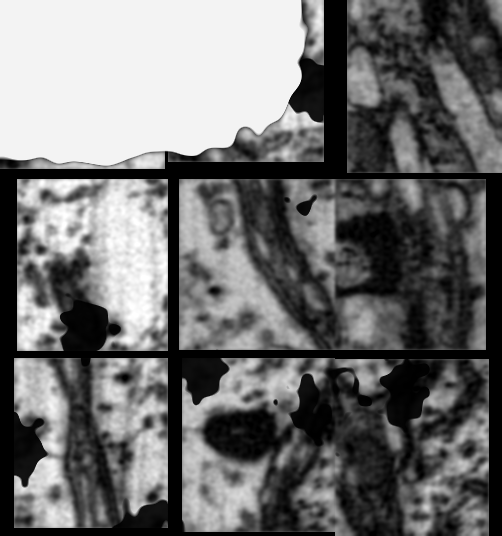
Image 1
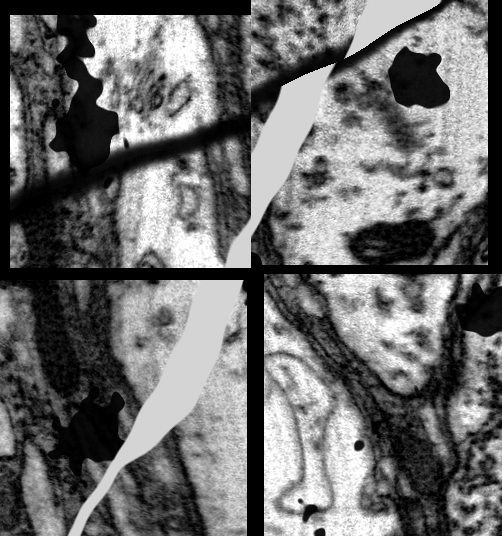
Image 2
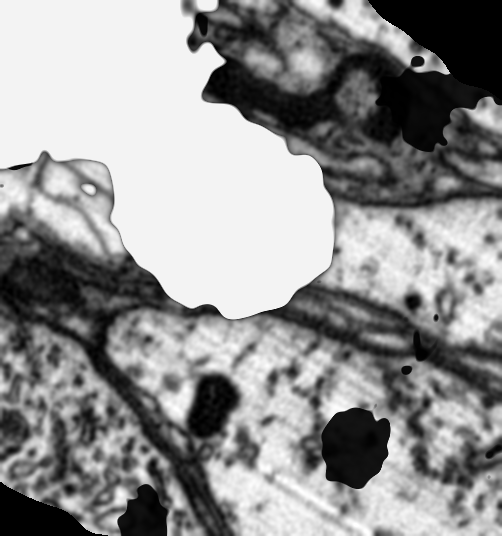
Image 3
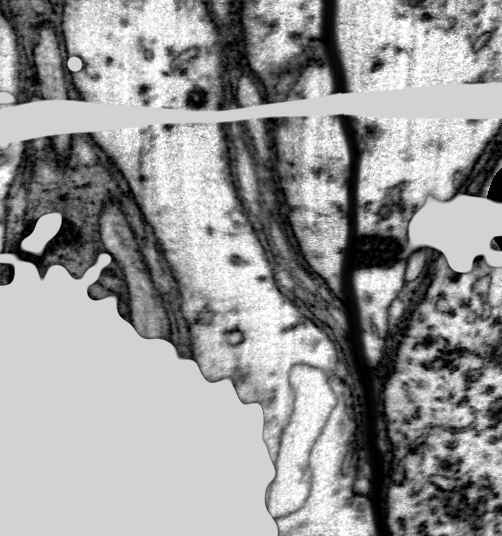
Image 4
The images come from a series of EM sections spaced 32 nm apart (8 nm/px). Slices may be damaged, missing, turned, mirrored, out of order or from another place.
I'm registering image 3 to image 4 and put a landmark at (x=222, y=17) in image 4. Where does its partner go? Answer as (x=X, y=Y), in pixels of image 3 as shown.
(x=463, y=358)

